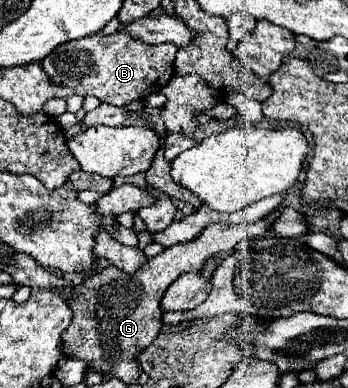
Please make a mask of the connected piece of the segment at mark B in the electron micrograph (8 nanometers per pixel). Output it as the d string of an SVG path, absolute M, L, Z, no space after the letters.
M117 31L113 35L97 33L97 37L85 37L85 41L69 41L49 53L41 65L53 85L71 87L81 97L93 95L103 103L123 107L135 99L145 99L153 91L161 91L171 81L175 75L175 53L177 45L173 43L145 45L125 31Z

